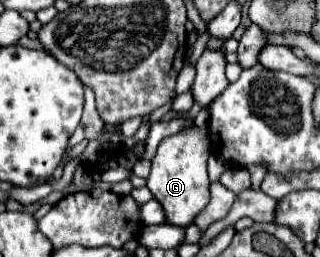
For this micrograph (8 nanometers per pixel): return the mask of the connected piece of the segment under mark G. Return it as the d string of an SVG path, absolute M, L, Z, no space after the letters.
M191 127L185 131L179 131L171 137L165 137L157 153L153 157L151 175L147 179L147 187L155 195L155 199L161 203L167 223L187 227L193 223L195 215L209 203L209 177L207 177L207 159L211 155L209 151L209 135L203 127Z

